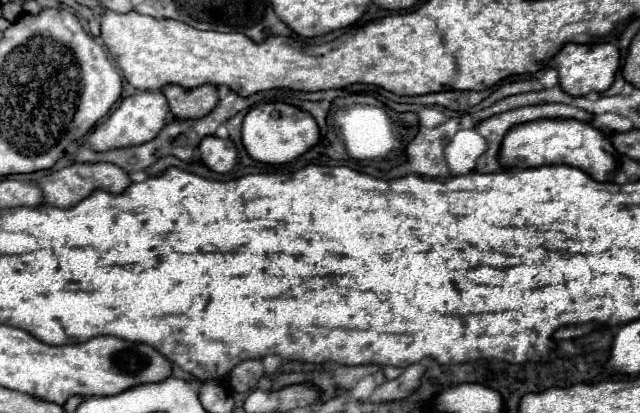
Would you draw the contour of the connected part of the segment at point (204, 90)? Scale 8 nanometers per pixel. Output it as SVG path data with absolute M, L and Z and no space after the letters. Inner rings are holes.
M168 84L162 88L162 92L168 98L170 110L176 118L202 118L206 116L218 102L218 88L214 84L202 84L198 88L186 90L178 84Z

